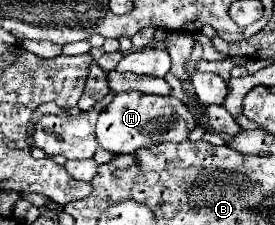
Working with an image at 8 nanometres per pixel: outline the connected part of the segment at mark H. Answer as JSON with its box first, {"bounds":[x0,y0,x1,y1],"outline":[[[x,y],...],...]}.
{"bounds":[96,92,196,154],"outline":[[[120,92],[100,112],[96,122],[96,142],[112,154],[132,154],[160,142],[184,142],[196,128],[192,110],[174,96],[154,96],[140,92]]]}

